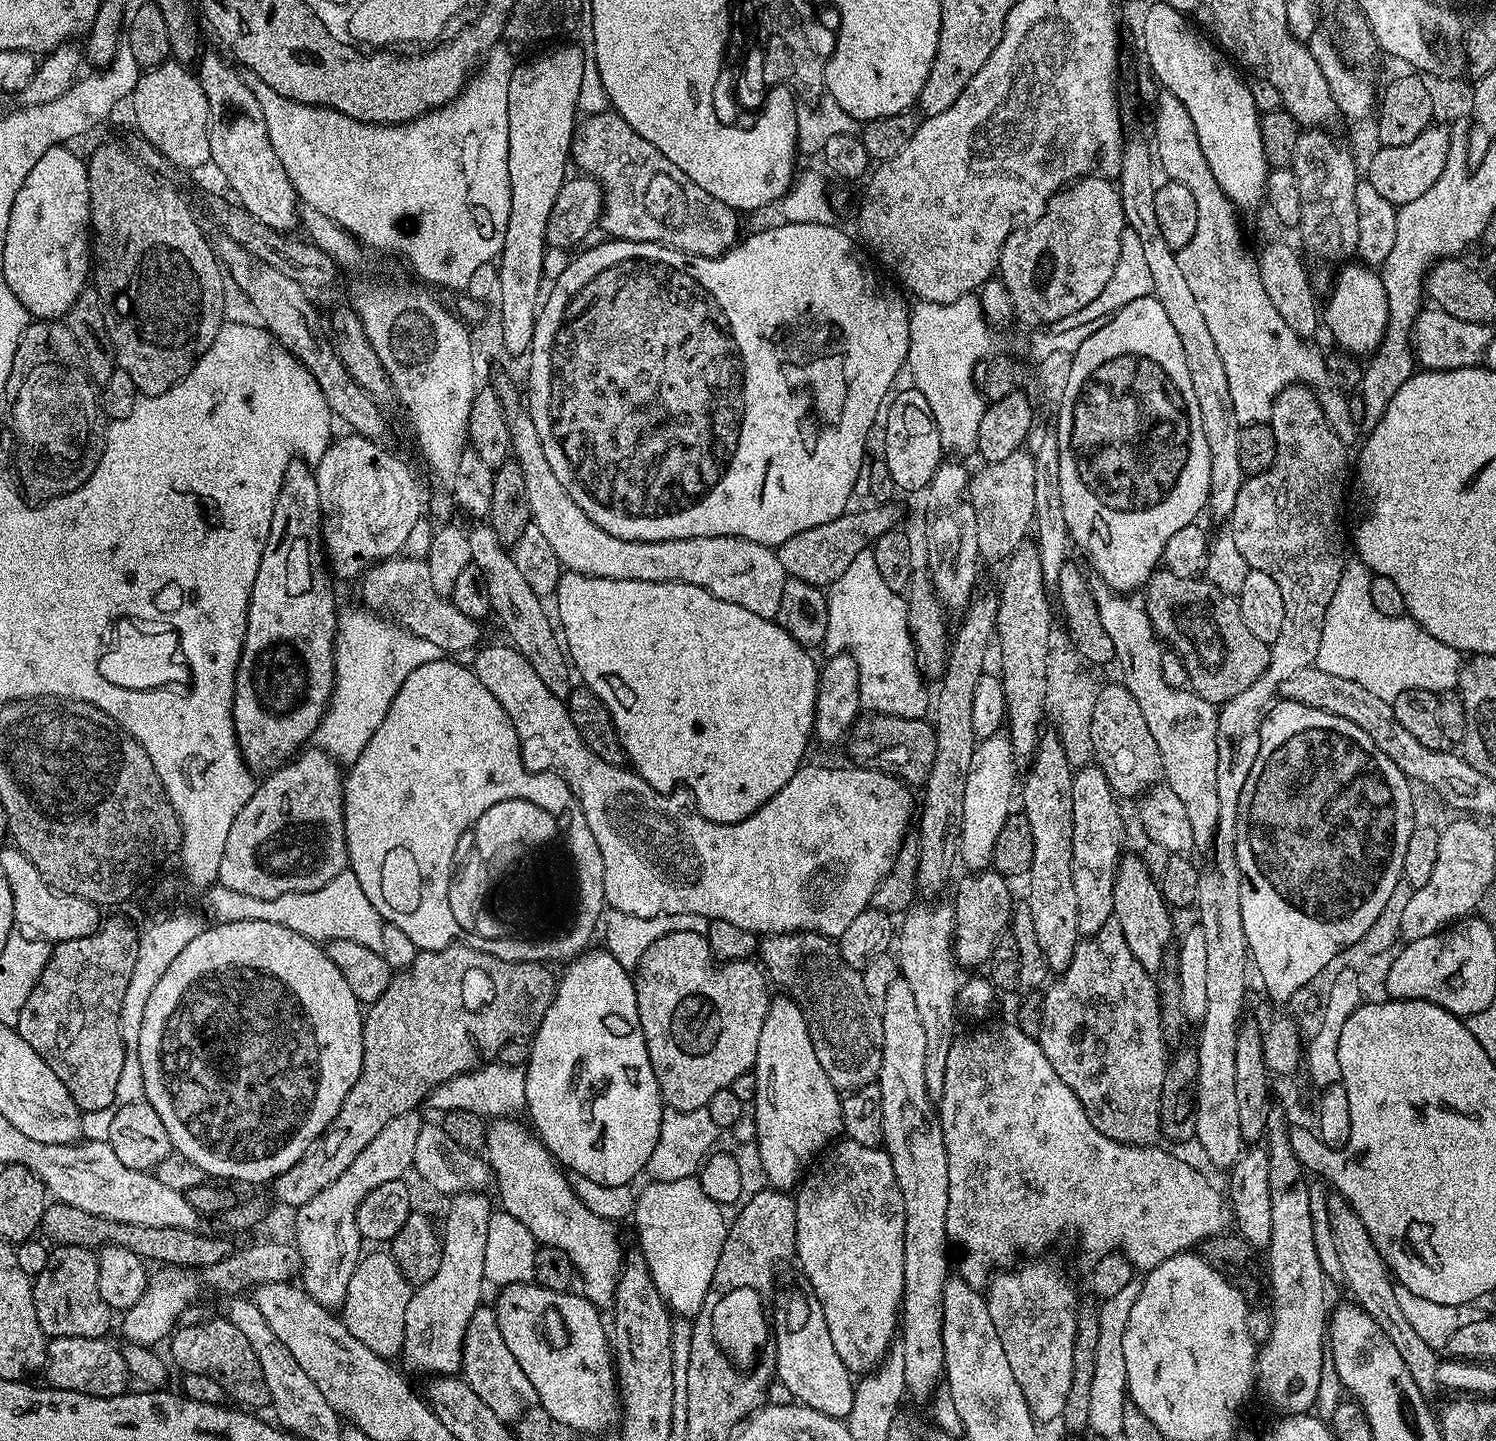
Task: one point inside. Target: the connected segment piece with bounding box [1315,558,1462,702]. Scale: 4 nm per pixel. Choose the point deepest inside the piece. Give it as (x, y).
(1387, 655)

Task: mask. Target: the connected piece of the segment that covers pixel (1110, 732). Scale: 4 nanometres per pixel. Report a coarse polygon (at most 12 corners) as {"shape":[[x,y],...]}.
{"shape":[[1123,684],[1099,689],[1093,761],[1115,795],[1163,779],[1163,758]]}

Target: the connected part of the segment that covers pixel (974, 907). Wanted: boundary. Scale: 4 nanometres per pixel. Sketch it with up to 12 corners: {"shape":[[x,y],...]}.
{"shape":[[995,870],[956,888],[952,954],[985,967],[1012,919],[1009,881]]}

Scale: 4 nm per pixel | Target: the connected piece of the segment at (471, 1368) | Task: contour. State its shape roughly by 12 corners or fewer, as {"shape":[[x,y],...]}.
{"shape":[[495,1307],[474,1310],[460,1372],[500,1420],[537,1403],[498,1330]]}

